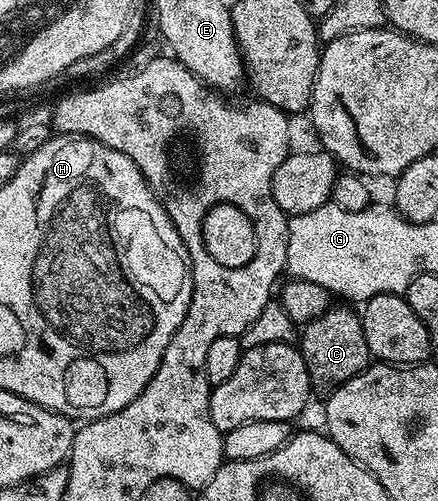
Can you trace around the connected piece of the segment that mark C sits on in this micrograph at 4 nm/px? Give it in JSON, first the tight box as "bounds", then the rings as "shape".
{"bounds":[300,306,372,394],"shape":[[[332,306],[328,311],[305,325],[300,332],[302,344],[300,351],[304,362],[308,366],[308,378],[310,387],[315,393],[329,394],[335,388],[339,388],[348,378],[360,374],[371,363],[372,357],[368,350],[368,342],[364,342],[364,330],[357,311],[353,307]]]}

